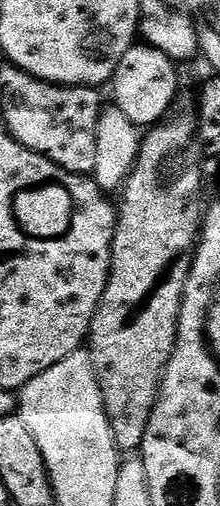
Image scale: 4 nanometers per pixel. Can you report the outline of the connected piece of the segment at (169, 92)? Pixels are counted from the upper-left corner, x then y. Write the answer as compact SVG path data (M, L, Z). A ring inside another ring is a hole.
M144 42L134 43L133 47L127 50L127 54L123 54L119 66L113 72L112 103L119 110L123 110L123 114L127 114L127 118L131 118L131 122L136 124L138 129L145 130L154 124L160 124L179 95L177 68L175 61L163 54L163 50Z

